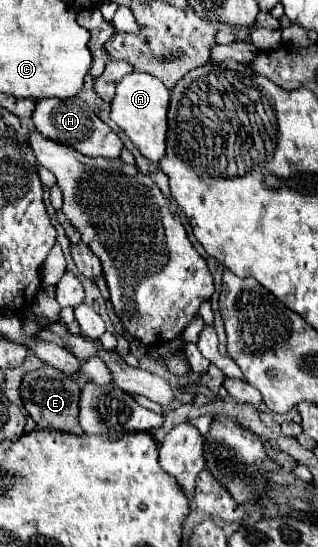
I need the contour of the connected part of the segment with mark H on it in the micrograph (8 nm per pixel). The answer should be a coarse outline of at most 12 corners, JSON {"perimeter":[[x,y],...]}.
{"perimeter":[[78,97],[40,99],[34,129],[86,157],[118,159],[120,137]]}

